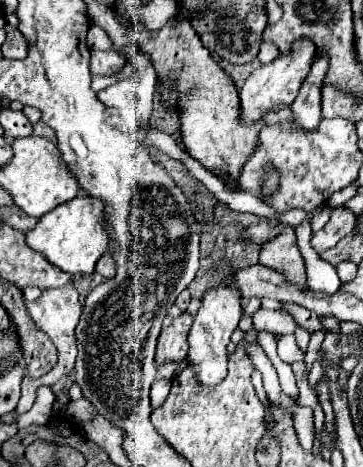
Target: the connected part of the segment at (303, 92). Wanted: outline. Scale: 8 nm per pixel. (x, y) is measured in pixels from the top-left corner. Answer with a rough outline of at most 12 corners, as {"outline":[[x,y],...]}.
{"outline":[[319,56],[291,104],[293,122],[307,132],[321,122],[321,76]]}

